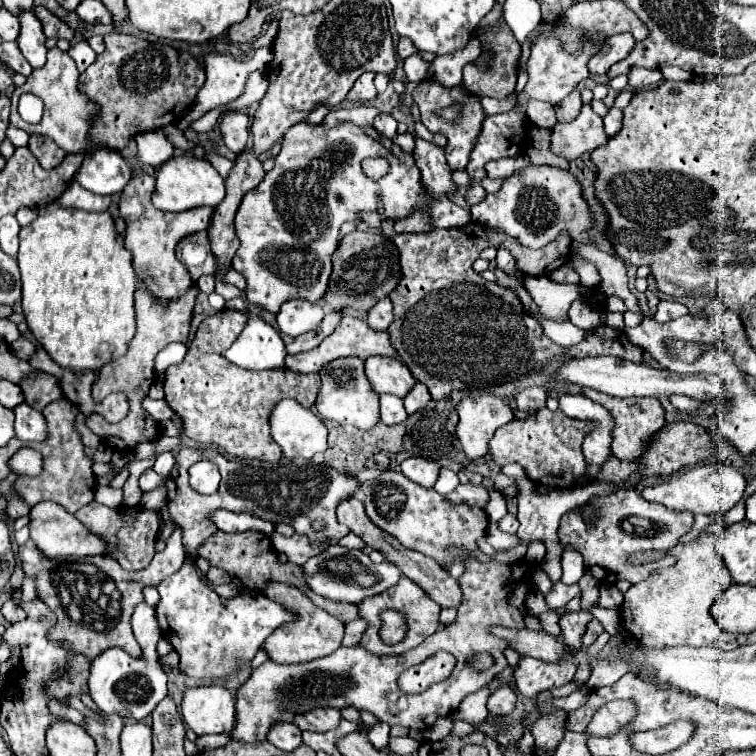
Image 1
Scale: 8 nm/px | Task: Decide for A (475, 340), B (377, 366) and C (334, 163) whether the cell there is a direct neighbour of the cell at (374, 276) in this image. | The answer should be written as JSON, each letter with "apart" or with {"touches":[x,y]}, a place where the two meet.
{"A":{"touches":[398,264]},"B":"apart","C":{"touches":[331,275]}}

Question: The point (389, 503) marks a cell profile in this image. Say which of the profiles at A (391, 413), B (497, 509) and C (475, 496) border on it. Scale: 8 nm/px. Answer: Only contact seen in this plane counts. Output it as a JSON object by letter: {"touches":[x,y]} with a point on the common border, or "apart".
{"A":"apart","B":{"touches":[486,514]},"C":{"touches":[462,503]}}

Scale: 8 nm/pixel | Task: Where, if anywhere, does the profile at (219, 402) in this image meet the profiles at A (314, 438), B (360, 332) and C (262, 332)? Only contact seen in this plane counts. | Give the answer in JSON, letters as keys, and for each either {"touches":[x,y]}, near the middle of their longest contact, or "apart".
{"A":{"touches":[269,422]},"B":{"touches":[300,372]},"C":{"touches":[241,366]}}

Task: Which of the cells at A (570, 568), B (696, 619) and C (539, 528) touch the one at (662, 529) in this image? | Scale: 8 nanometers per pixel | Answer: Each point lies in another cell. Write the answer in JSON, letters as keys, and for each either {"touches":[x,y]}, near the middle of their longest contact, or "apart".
{"A":{"touches":[579,551]},"B":{"touches":[656,570]},"C":{"touches":[559,522]}}

